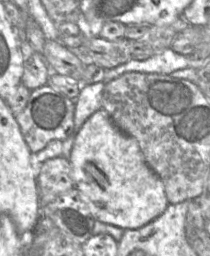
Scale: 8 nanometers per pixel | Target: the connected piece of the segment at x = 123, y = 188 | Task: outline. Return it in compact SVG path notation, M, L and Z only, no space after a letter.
M104 109L94 112L76 133L69 161L75 188L82 193L95 219L104 223L122 229L137 229L162 215L169 205L164 183L147 164L138 141L121 131Z

